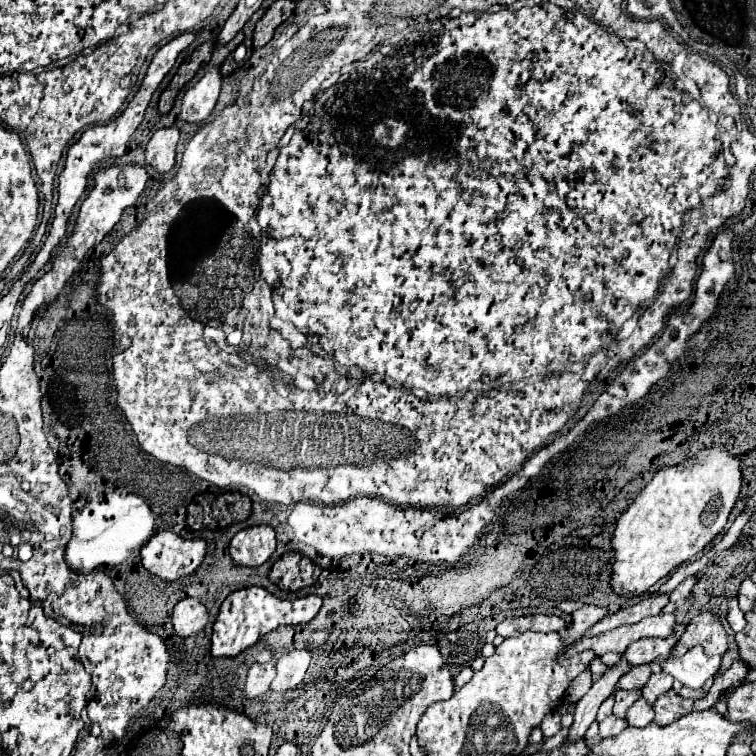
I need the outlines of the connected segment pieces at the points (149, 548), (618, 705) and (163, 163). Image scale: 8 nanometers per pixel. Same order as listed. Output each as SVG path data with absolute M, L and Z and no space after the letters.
M175 532L155 534L141 550L141 562L147 572L165 582L193 574L205 560L207 544L201 538L181 538Z
M619 690L619 692L615 694L613 714L615 714L615 716L625 716L625 714L627 714L627 708L629 708L637 698L641 698L641 690L637 690L637 692L625 692L625 690Z
M161 128L157 130L145 150L145 162L159 174L167 174L175 166L175 146L179 142L177 128Z

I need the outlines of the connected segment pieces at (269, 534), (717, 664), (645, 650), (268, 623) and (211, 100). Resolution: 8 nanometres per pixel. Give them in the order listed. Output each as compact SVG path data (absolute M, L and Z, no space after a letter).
M253 526L237 532L229 542L229 554L239 566L261 566L275 552L275 530L271 526Z
M691 648L679 658L661 660L661 670L683 682L687 688L703 688L721 670L723 656L705 656L703 648Z
M677 624L675 632L669 638L645 638L645 640L637 640L637 642L633 642L621 654L621 658L629 660L629 664L651 664L655 658L665 658L665 656L669 656L671 648L679 640L683 628L685 628L683 624Z
M251 586L237 590L225 598L221 604L219 616L213 624L213 636L211 636L211 654L215 658L225 658L225 656L237 656L245 648L257 644L265 634L281 628L281 626L297 626L297 624L307 624L311 622L321 608L321 598L319 596L307 596L299 600L279 600L277 596L269 594L265 588Z
M211 68L193 88L189 88L183 96L181 120L185 122L203 122L211 116L217 96L221 90L221 76L217 68Z

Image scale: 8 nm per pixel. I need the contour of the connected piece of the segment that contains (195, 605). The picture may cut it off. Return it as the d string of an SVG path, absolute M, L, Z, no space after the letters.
M193 598L181 600L181 602L175 606L173 614L171 614L173 628L175 628L175 632L177 632L181 638L199 634L199 632L205 628L207 620L209 620L209 612L207 612L205 604L201 604L199 600L193 600Z

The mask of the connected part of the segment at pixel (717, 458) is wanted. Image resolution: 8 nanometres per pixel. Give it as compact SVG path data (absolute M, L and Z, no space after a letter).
M713 444L677 466L663 468L621 514L613 532L613 588L619 594L643 594L659 578L701 552L727 524L743 484L743 460L723 444Z

